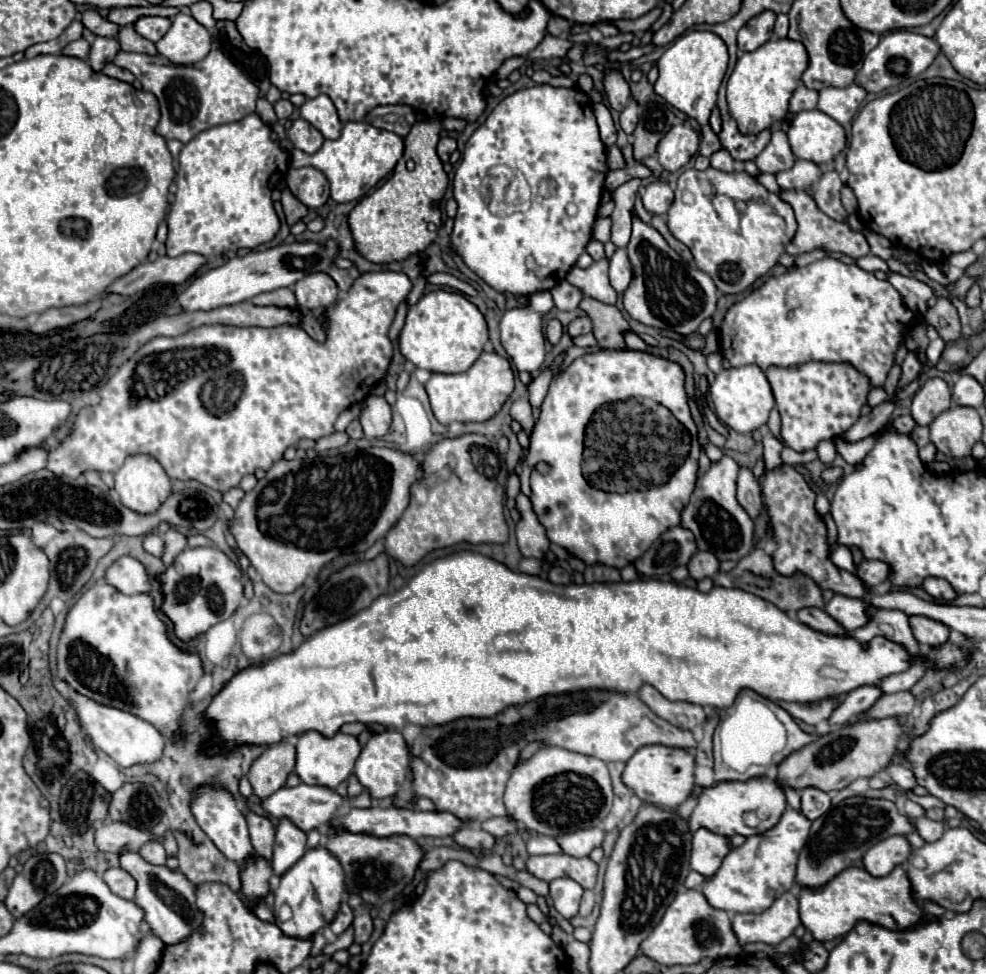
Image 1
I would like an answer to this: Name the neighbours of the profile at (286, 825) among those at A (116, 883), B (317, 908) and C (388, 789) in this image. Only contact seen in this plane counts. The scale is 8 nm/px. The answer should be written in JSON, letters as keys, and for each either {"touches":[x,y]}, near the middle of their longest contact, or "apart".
{"A":"apart","B":{"touches":[294,862]},"C":"apart"}

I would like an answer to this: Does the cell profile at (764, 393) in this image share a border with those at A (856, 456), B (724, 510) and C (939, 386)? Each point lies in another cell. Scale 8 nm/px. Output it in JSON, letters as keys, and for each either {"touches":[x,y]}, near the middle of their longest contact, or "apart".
{"A":"apart","B":"apart","C":"apart"}

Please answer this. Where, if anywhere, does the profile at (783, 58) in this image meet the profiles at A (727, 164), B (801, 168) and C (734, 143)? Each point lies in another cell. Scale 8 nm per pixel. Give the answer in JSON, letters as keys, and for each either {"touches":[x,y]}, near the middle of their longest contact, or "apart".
{"A":"apart","B":"apart","C":{"touches":[743,133]}}

